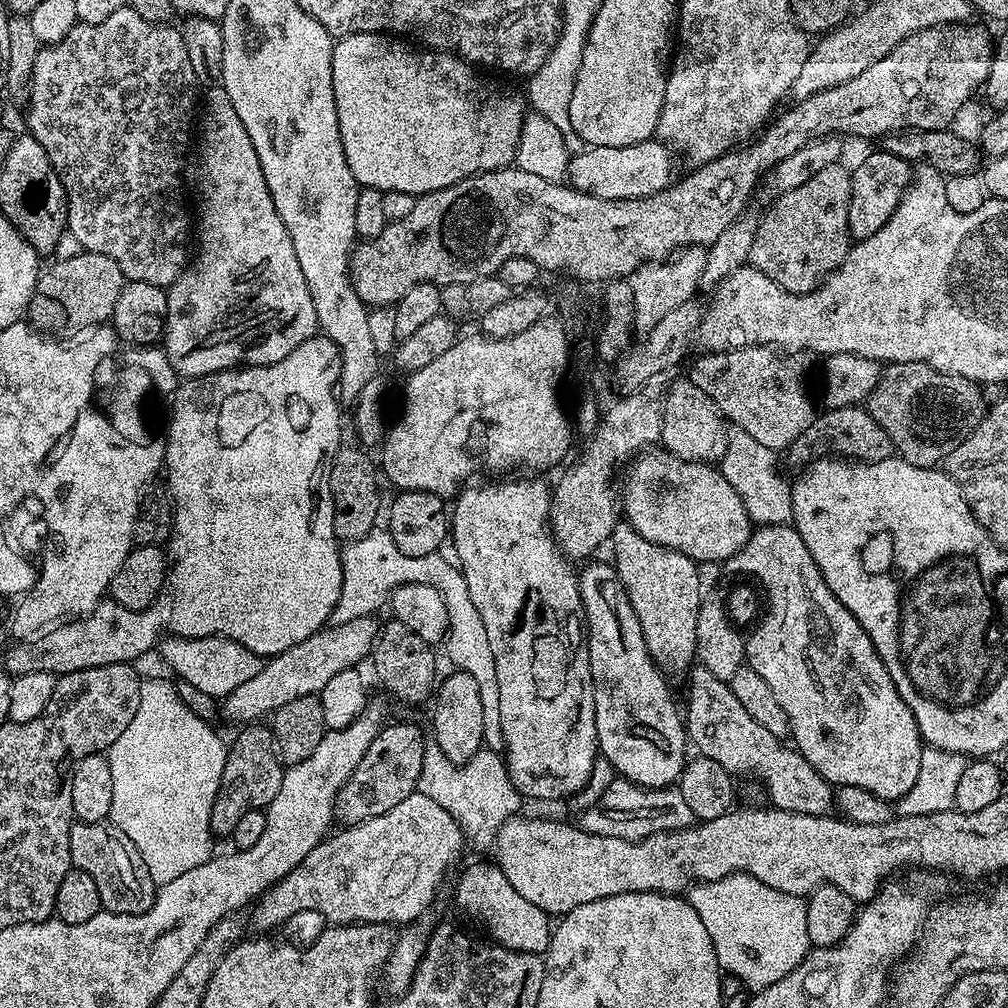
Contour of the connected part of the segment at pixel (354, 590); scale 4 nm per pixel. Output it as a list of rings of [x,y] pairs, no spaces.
[[[377,524],[366,538],[347,541],[341,547],[340,561],[342,562],[343,582],[342,592],[338,594],[338,606],[332,611],[332,624],[351,622],[354,618],[362,618],[379,613],[379,608],[389,603],[392,591],[404,584],[433,586],[442,594],[446,602],[448,615],[448,632],[442,641],[442,649],[448,655],[453,669],[470,674],[474,682],[478,682],[478,694],[482,698],[482,730],[484,731],[484,747],[495,752],[503,753],[504,735],[502,734],[502,718],[498,714],[498,674],[494,670],[494,650],[490,650],[490,638],[486,638],[486,626],[482,626],[482,614],[478,614],[478,606],[470,599],[470,590],[467,589],[466,578],[458,564],[443,553],[431,552],[426,555],[406,555],[402,553],[394,542],[393,535],[387,527]]]

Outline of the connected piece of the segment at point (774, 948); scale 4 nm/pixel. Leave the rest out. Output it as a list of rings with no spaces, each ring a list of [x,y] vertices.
[[[736,872],[721,880],[705,880],[696,882],[687,889],[686,899],[694,910],[698,910],[698,918],[702,918],[702,926],[706,926],[706,934],[714,942],[714,954],[718,958],[721,969],[732,976],[737,976],[753,993],[761,992],[766,986],[786,978],[794,966],[806,958],[810,950],[810,934],[806,930],[806,910],[808,902],[805,897],[784,894],[782,890],[774,890],[766,886],[766,882],[758,882],[758,878],[746,872]]]

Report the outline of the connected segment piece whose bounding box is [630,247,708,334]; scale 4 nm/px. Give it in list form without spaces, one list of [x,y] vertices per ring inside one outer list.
[[[682,248],[666,260],[657,260],[651,264],[643,264],[638,271],[633,272],[630,283],[634,290],[634,318],[636,332],[646,334],[666,314],[678,310],[678,306],[689,303],[692,295],[700,288],[702,270],[706,266],[707,251],[702,248]]]

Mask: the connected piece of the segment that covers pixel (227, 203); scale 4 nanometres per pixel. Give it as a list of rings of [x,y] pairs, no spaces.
[[[223,86],[209,87],[207,92],[208,97],[205,100],[203,97],[202,115],[198,120],[198,143],[186,168],[187,183],[191,191],[192,188],[196,191],[196,204],[200,207],[200,249],[197,252],[195,249],[184,273],[172,283],[171,288],[167,289],[168,314],[164,317],[162,337],[162,351],[168,355],[170,366],[180,378],[195,378],[215,372],[225,372],[228,368],[241,366],[253,368],[282,362],[282,358],[286,358],[290,350],[302,346],[302,342],[306,342],[318,332],[314,298],[310,298],[310,286],[306,286],[302,266],[298,266],[298,254],[294,254],[294,242],[290,242],[290,234],[286,234],[286,226],[282,226],[282,218],[278,218],[278,210],[274,210],[274,198],[270,198],[270,186],[266,186],[266,174],[262,174],[262,162],[258,162],[258,150],[254,150],[254,142],[250,142],[250,134],[246,134],[246,126],[242,126],[242,118],[238,118],[238,113],[234,111],[234,106],[230,102],[230,94],[226,94]]]

